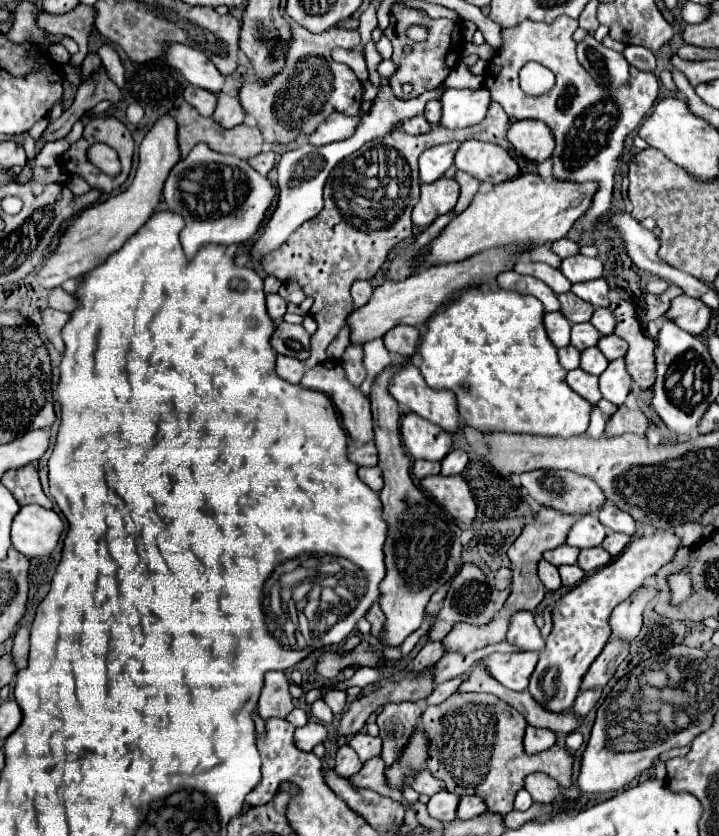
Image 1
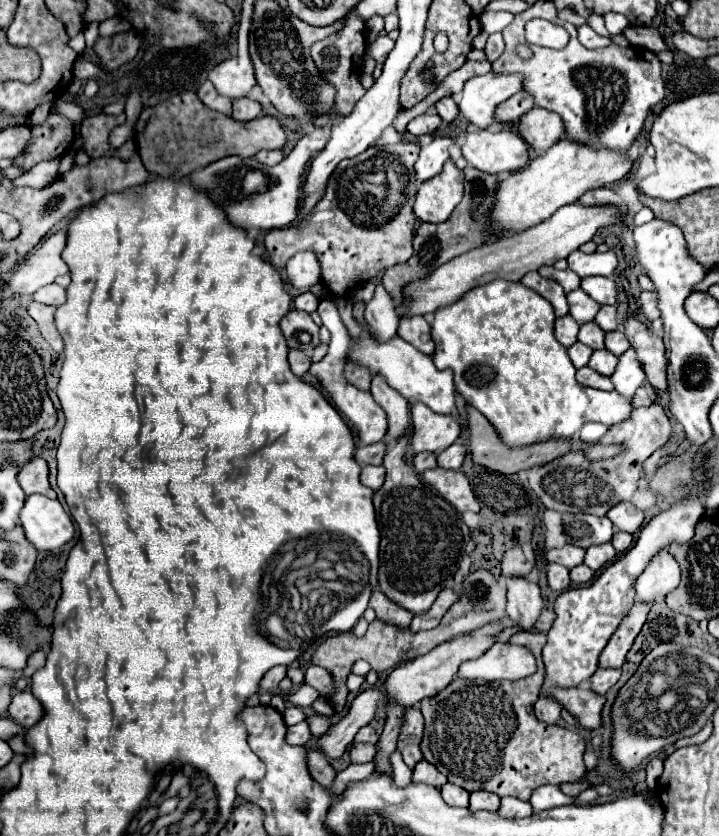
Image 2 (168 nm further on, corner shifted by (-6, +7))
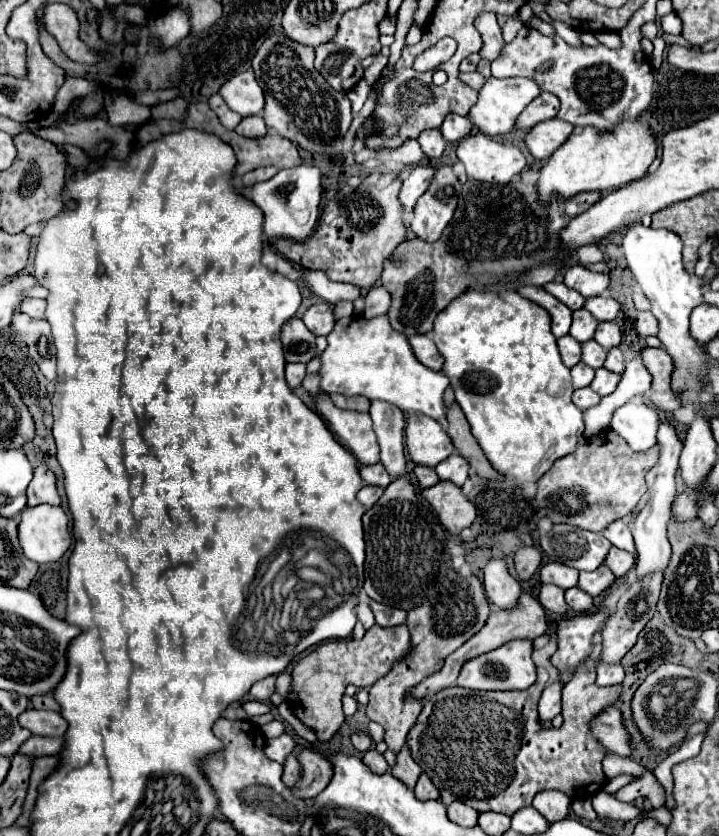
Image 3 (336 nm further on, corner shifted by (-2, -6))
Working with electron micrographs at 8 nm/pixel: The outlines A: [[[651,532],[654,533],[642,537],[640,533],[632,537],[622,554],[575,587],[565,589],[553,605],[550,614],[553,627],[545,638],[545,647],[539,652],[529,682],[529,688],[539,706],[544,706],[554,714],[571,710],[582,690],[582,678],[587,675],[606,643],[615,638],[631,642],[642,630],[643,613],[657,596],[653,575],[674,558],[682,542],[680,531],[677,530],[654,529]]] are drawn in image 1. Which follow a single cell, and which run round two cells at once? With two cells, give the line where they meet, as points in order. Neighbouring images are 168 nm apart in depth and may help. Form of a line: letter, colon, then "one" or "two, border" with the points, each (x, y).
A: two, border (651, 580), (648, 580), (632, 592), (611, 611), (608, 619), (611, 638)

